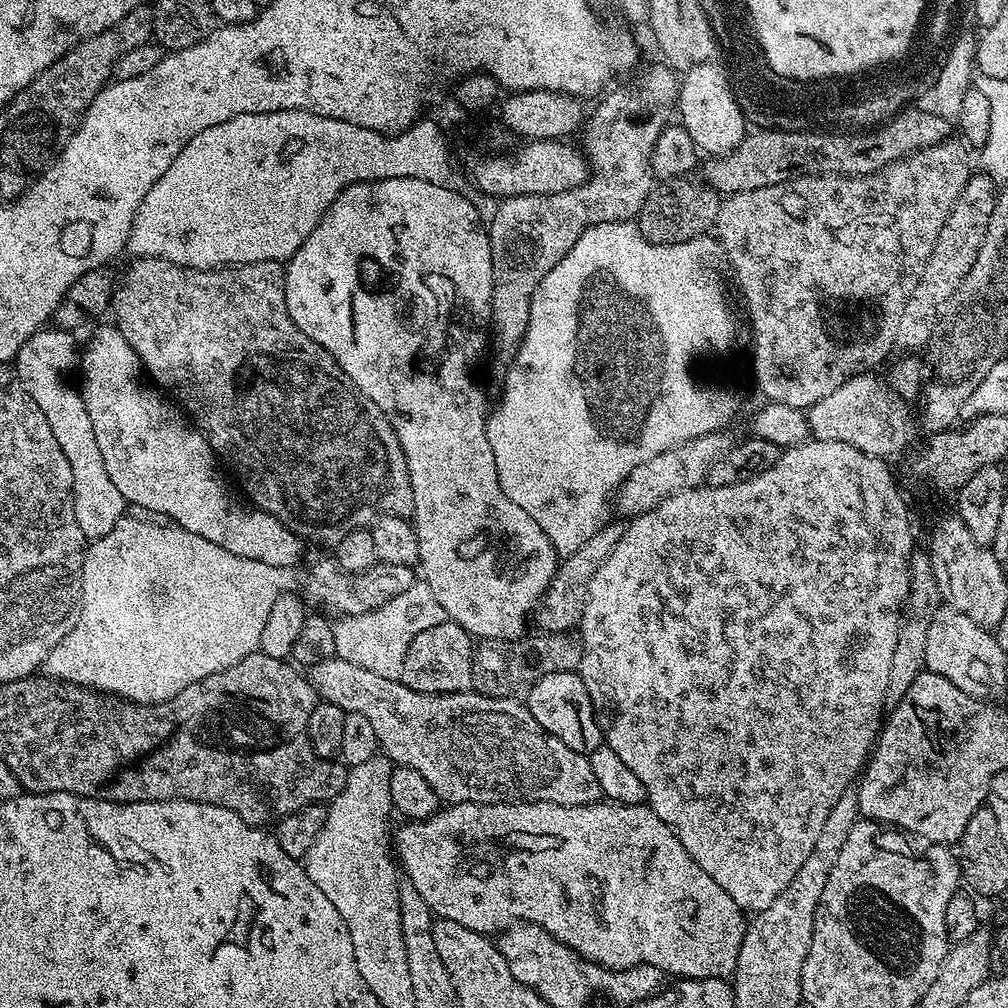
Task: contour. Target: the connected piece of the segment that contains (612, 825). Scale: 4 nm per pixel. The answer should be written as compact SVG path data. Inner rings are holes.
M550 802L537 804L449 804L425 820L413 820L401 823L400 829L394 832L394 852L398 857L399 867L404 867L403 875L413 884L429 906L433 917L458 922L466 930L485 934L496 934L509 928L514 922L540 924L561 940L567 948L580 953L585 960L591 960L597 966L607 966L612 970L633 968L639 964L658 966L658 970L673 977L686 980L705 980L713 976L719 980L731 977L736 970L738 950L746 927L746 913L743 908L686 854L686 846L678 842L672 828L654 814L647 803L624 805L611 802L587 804L586 806L558 806Z

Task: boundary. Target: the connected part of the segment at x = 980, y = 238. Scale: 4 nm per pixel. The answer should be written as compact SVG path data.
M972 174L969 175L968 181L966 182L966 186L962 190L962 194L958 194L958 202L954 203L952 206L952 210L948 215L948 218L944 225L942 226L942 234L938 234L938 242L934 242L934 250L930 254L930 258L926 262L926 266L922 270L922 274L920 275L920 281L918 282L918 286L914 286L914 294L910 294L910 298L906 302L906 310L902 310L902 322L898 322L898 334L896 335L896 348L902 350L905 348L905 353L912 354L915 348L923 349L925 345L927 345L931 335L936 331L936 326L938 323L938 317L941 315L942 309L947 305L948 301L951 300L953 294L960 290L960 286L963 283L966 276L969 274L971 267L974 266L976 259L978 258L978 252L981 250L981 244L984 241L986 229L985 225L988 221L988 214L992 209L992 199L998 194L998 184L997 181L991 180L990 177L983 174Z

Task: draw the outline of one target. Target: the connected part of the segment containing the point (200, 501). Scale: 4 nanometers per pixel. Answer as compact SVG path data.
M116 327L98 329L89 338L88 345L85 348L83 345L78 360L78 387L84 398L86 414L90 414L90 426L94 430L94 439L98 441L102 462L106 462L106 474L110 474L110 482L118 486L118 494L122 494L131 507L133 504L136 508L145 508L153 512L148 513L153 517L163 518L177 528L190 530L190 534L198 534L214 542L214 546L222 546L222 550L238 554L238 558L252 558L254 562L266 562L266 566L289 570L297 567L295 564L306 549L305 541L278 522L278 518L249 506L243 499L240 501L232 497L224 481L225 473L218 467L212 447L200 429L189 423L185 413L145 379L134 350Z

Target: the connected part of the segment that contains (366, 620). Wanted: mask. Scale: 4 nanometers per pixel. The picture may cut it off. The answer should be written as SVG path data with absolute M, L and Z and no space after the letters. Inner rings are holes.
M417 582L410 586L410 590L398 594L398 598L390 598L390 602L378 606L373 612L337 619L334 624L336 656L354 662L354 666L366 666L366 670L374 670L374 674L382 674L382 678L399 680L402 658L409 642L422 634L422 630L430 630L430 626L438 626L445 620L442 606L438 606L428 585Z

